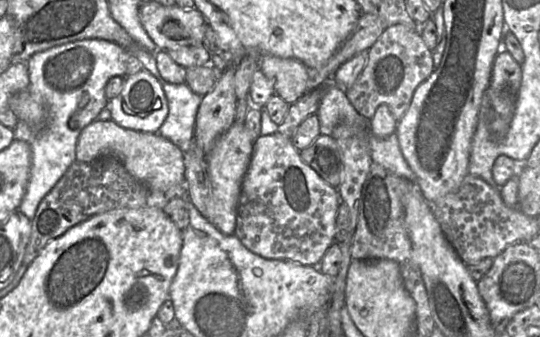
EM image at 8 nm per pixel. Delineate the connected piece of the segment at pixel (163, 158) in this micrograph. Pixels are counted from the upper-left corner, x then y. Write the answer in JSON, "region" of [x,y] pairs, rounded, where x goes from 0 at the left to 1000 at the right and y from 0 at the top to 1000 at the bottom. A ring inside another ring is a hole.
{"region":[[[174,356],[146,401],[141,475],[161,484],[200,460],[217,466],[248,528],[283,567],[307,567],[322,549],[343,546],[339,451],[293,392],[231,383],[209,356]]]}

